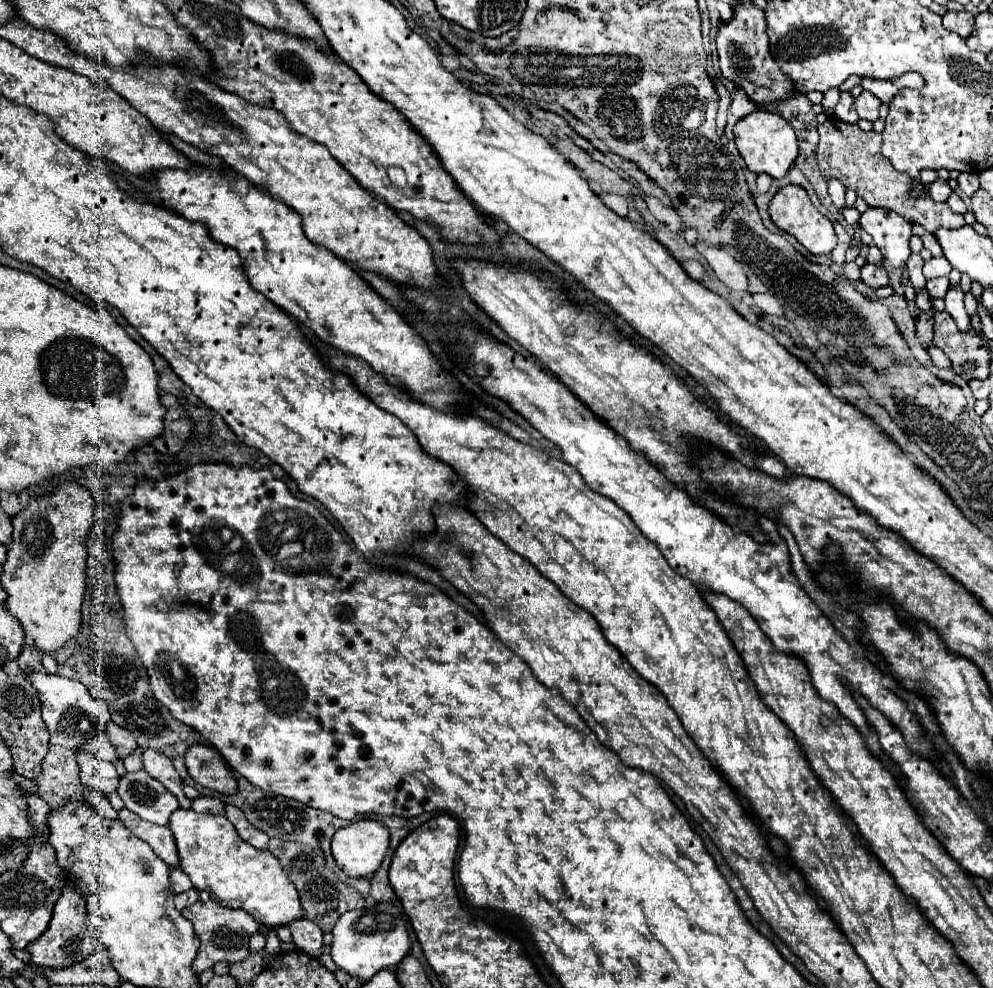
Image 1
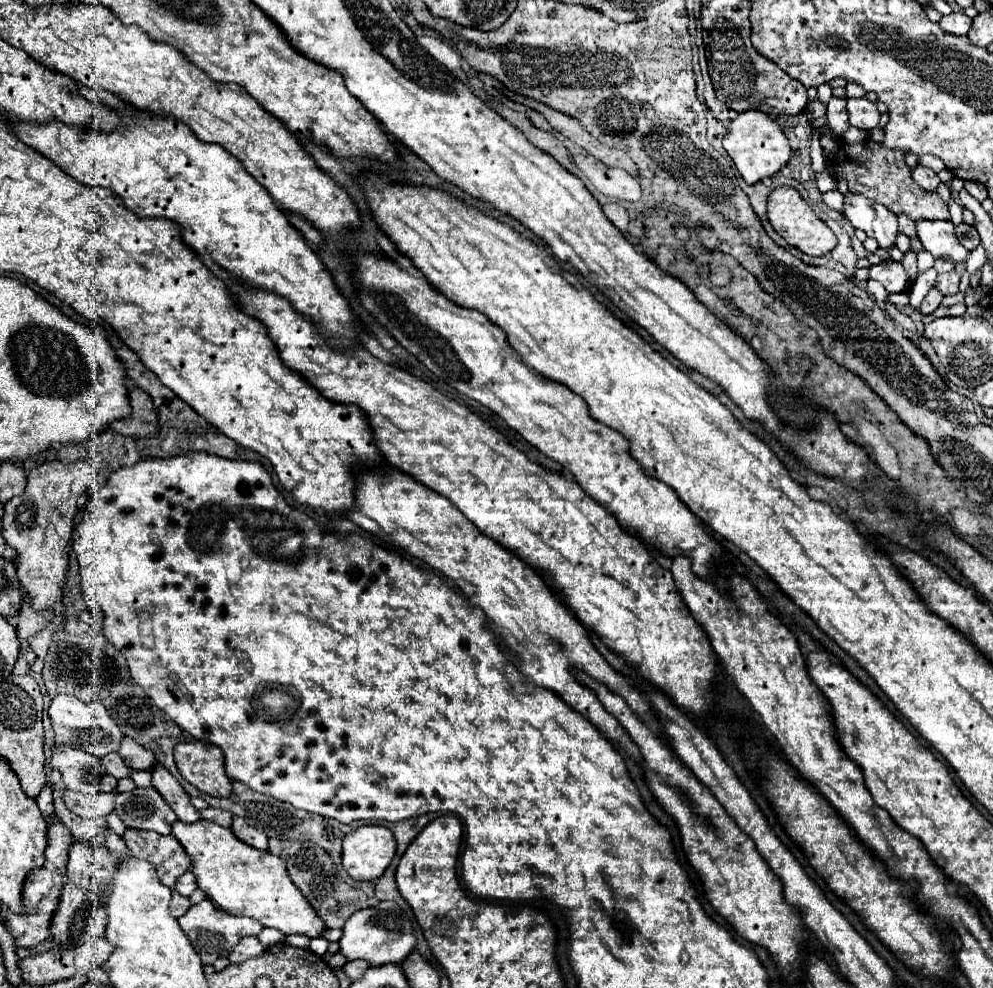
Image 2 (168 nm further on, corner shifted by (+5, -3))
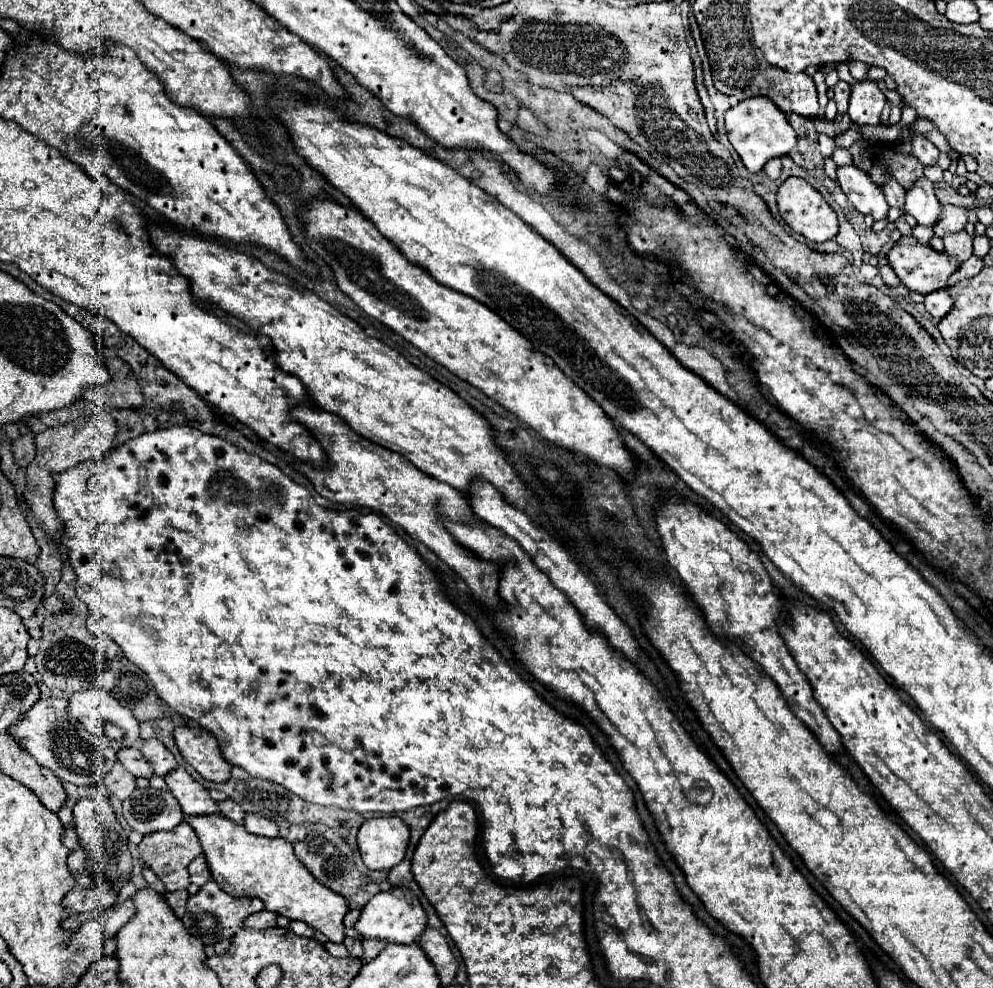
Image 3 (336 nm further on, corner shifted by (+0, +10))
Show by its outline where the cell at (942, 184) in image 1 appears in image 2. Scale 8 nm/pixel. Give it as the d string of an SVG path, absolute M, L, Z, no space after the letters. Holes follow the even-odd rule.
M916 165L916 167L912 169L912 179L918 183L918 187L922 187L922 189L926 189L926 191L936 191L936 187L938 187L938 183L940 183L938 175L936 175L932 169L924 167L924 165Z

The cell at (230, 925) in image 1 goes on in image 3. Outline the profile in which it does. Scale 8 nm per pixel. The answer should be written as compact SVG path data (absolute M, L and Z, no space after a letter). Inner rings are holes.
M209 880L205 886L201 886L201 890L195 896L189 898L187 912L183 916L183 924L193 936L203 938L205 944L215 944L223 938L233 938L243 928L243 920L261 910L265 910L265 906L259 898L235 898L235 896L223 892L217 886L217 882Z

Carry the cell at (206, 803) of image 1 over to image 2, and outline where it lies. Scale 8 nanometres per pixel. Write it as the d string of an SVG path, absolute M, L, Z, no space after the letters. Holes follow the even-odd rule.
M208 807L208 809L200 811L200 815L202 815L202 819L214 821L214 823L218 823L218 825L222 825L222 827L230 827L232 817L234 817L230 811L224 811L224 809L214 809L214 807Z

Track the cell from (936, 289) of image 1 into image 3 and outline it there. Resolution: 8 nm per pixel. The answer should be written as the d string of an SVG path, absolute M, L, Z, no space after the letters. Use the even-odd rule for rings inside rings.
M935 290L935 294L925 294L925 308L935 318L941 320L953 306L953 300L947 290Z

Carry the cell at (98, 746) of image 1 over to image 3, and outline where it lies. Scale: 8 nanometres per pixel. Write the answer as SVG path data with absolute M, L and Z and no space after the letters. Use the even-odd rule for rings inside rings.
M123 748L117 752L117 760L123 764L125 770L129 770L133 776L143 776L143 778L151 778L153 770L151 764L141 756L139 748Z

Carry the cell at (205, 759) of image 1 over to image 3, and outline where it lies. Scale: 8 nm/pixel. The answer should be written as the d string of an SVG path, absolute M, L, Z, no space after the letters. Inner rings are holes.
M181 726L175 728L175 742L181 756L211 782L227 782L231 776L231 766L223 760L217 738L203 730L201 726Z

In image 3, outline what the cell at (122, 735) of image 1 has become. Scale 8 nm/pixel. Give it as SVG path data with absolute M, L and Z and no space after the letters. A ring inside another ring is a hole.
M143 740L139 744L139 750L143 754L143 758L147 758L147 762L153 766L153 772L159 776L165 776L167 772L177 768L177 760L175 756L161 744L155 740Z

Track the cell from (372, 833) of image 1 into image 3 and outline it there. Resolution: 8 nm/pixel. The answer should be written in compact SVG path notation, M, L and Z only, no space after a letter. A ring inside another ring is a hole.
M399 816L371 818L357 832L357 846L369 870L391 870L397 866L409 842L409 828Z

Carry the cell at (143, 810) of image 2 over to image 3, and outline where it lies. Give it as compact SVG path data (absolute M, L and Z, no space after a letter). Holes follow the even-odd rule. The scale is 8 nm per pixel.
M153 786L135 788L133 794L123 800L123 816L127 824L143 836L157 830L173 830L183 822L177 798L171 792Z

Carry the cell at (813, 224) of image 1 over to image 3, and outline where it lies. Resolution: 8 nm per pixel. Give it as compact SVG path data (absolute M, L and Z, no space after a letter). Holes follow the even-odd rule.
M787 178L777 192L777 206L779 206L779 214L781 218L787 222L787 226L805 236L809 242L827 242L833 240L839 232L839 224L837 224L837 214L831 210L831 206L823 200L823 196L803 178Z

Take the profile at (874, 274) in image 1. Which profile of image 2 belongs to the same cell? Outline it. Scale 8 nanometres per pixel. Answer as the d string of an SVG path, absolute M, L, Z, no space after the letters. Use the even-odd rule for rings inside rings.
M900 261L880 263L880 265L872 267L870 279L882 283L888 293L906 293L910 289L910 281L912 281Z

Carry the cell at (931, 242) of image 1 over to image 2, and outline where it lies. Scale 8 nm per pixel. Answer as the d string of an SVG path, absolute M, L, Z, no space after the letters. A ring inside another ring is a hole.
M904 213L898 215L898 227L900 227L900 233L904 233L904 235L908 235L908 237L916 237L914 221L912 221L908 215L904 215Z

